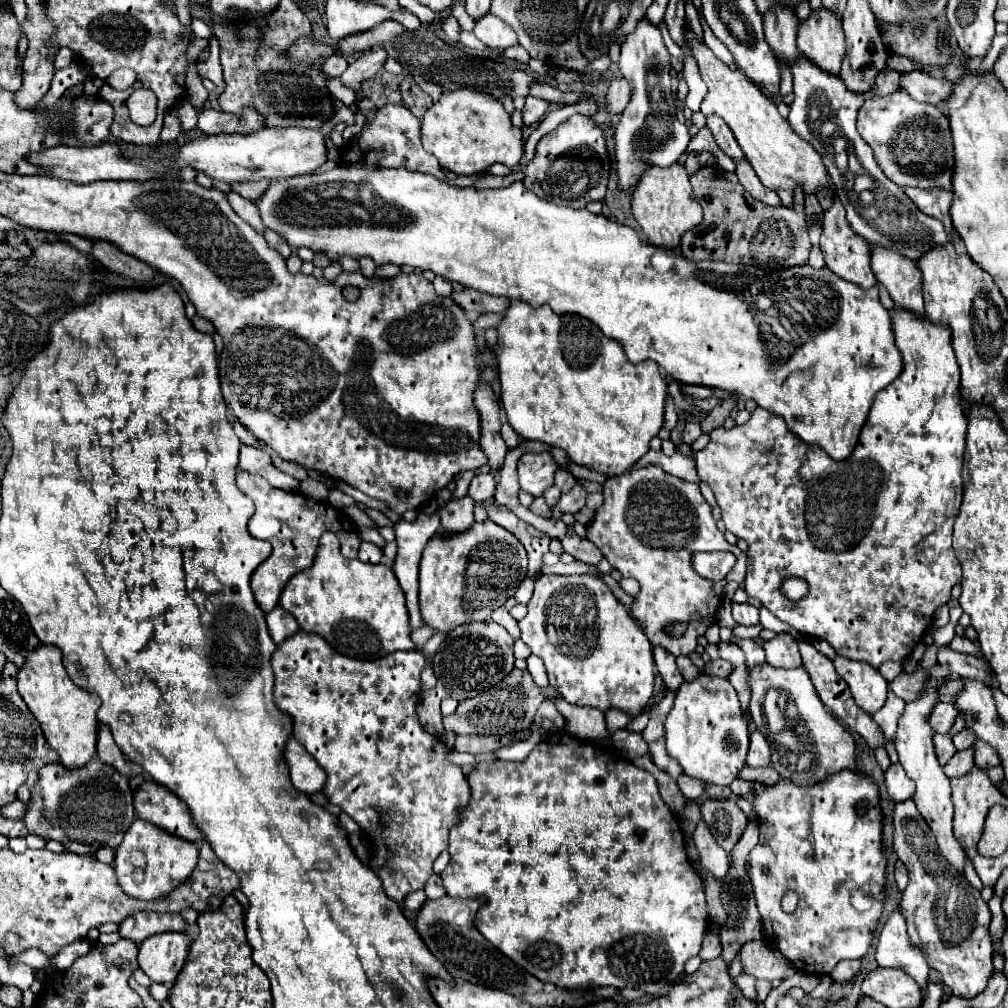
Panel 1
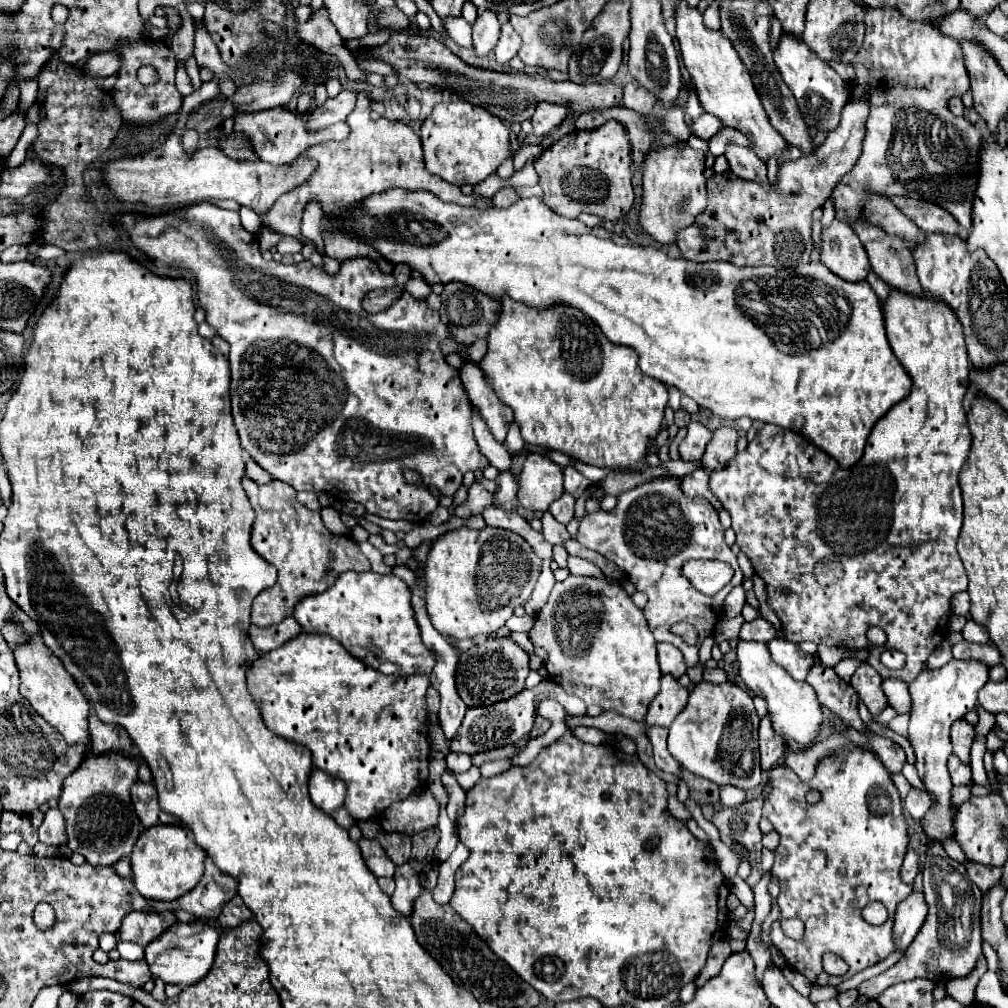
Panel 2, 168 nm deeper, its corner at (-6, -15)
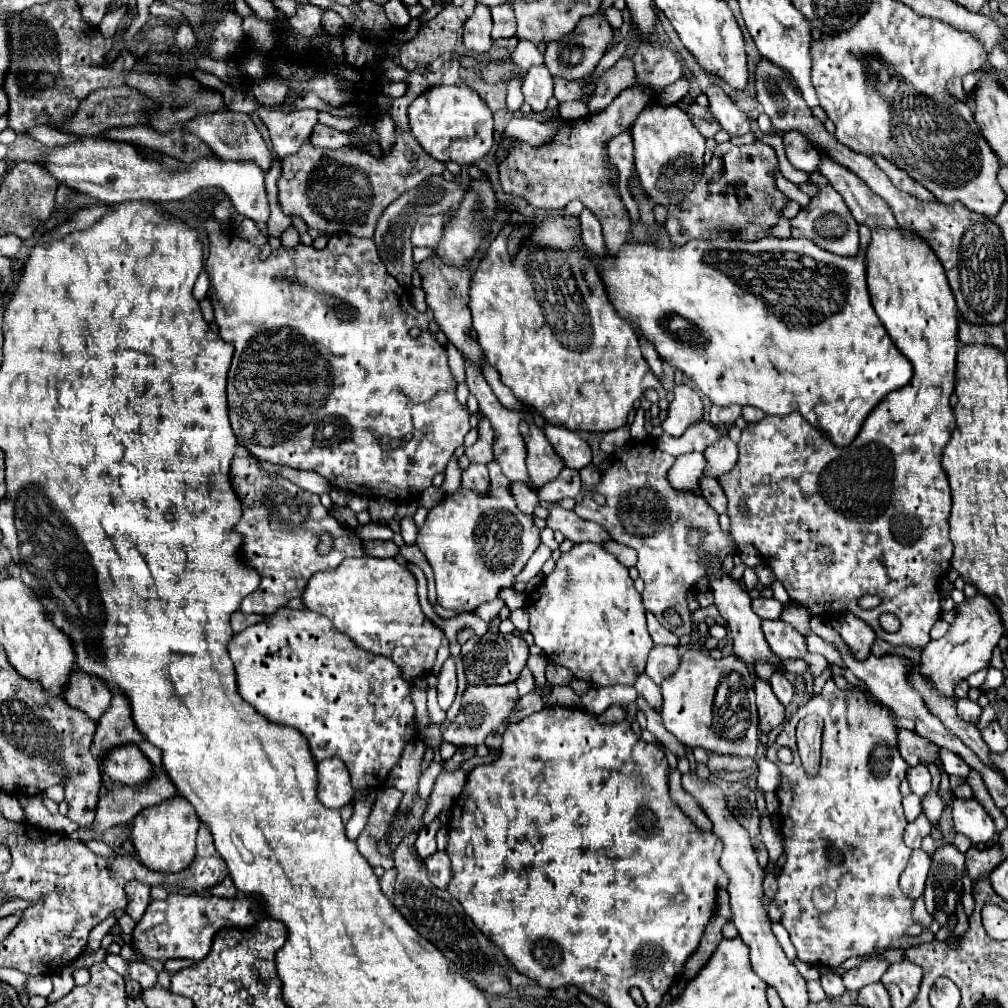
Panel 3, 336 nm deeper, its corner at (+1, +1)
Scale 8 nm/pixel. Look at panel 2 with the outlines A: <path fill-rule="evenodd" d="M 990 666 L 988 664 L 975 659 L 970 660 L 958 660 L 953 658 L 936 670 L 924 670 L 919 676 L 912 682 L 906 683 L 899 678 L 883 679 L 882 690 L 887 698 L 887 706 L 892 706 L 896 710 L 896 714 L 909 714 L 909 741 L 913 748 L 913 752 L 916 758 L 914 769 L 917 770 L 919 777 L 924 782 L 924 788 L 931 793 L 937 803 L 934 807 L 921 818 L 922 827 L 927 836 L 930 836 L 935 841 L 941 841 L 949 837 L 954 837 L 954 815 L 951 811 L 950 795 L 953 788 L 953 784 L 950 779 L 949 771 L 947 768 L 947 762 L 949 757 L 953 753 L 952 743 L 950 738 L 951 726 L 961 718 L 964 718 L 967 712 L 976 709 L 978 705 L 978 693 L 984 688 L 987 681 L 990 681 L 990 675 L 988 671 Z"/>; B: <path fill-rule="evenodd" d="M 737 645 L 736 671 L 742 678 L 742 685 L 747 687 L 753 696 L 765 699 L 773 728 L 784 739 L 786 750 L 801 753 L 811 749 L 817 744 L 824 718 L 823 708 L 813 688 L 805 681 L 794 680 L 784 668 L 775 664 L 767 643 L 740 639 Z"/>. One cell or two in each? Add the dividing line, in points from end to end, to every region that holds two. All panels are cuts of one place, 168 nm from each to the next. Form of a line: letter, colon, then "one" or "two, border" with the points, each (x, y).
A: two, border (909, 683), (908, 690), (911, 704), (909, 714)
B: one

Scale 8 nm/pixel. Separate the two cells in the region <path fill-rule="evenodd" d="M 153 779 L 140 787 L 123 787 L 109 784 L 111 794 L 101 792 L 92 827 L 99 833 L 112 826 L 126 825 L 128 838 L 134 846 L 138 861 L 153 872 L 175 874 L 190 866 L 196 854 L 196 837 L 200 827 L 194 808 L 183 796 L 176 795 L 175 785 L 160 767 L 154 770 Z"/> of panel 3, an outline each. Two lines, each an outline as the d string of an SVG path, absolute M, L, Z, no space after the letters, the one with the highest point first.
M160 767L154 770L153 779L140 787L123 787L109 784L111 794L101 792L92 827L99 833L112 826L129 826L131 820L144 808L155 806L176 795L175 785Z
M173 795L164 802L141 810L131 820L128 838L134 846L138 861L153 872L175 874L190 866L196 854L196 837L200 827L194 808L183 796Z

